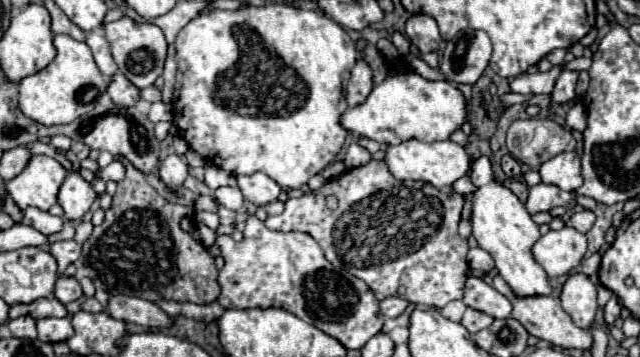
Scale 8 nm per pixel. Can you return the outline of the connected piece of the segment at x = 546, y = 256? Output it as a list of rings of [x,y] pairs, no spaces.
[[[570,226],[550,230],[532,248],[536,262],[550,278],[568,274],[576,268],[586,254],[586,236]]]

